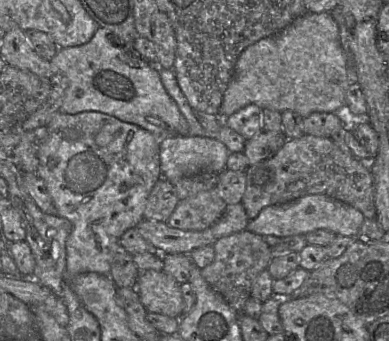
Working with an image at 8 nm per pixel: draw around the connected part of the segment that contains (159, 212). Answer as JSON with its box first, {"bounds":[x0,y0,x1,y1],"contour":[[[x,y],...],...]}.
{"bounds":[144,177,180,222],"contour":[[[161,177],[147,199],[144,219],[166,222],[180,202],[173,184]]]}

